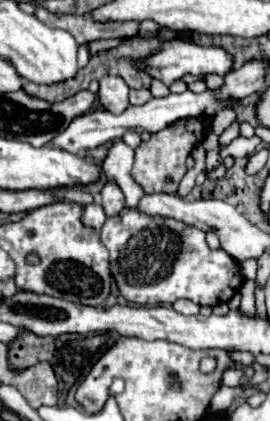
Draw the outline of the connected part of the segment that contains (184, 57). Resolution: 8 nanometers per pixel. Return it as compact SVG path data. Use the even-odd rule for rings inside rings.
M172 40L162 44L160 52L146 60L148 74L166 86L184 74L218 74L226 76L232 70L234 56L220 46L200 46L194 42Z

